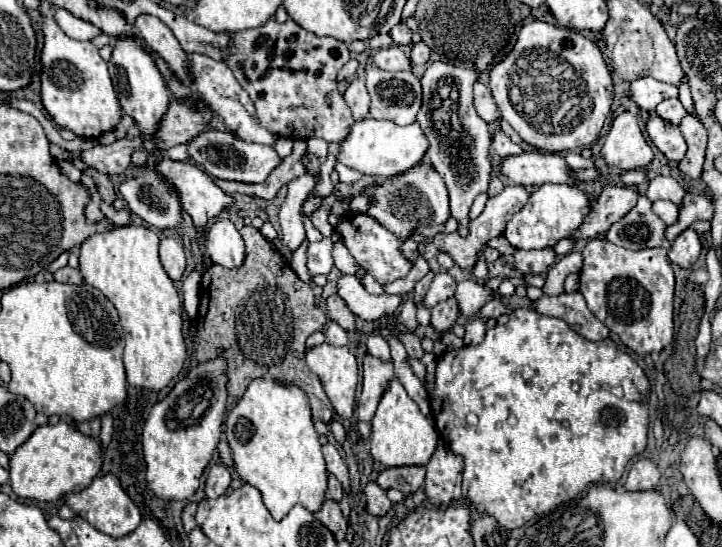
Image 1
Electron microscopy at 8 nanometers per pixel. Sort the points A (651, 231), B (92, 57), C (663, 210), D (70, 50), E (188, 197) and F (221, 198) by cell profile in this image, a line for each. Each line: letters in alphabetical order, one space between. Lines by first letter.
A
B D
C
E F

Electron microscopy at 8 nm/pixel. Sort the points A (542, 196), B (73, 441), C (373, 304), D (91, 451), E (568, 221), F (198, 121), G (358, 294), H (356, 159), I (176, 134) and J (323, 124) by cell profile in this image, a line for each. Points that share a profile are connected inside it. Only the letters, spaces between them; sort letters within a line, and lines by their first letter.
A E
B D
C G
F I
H
J

